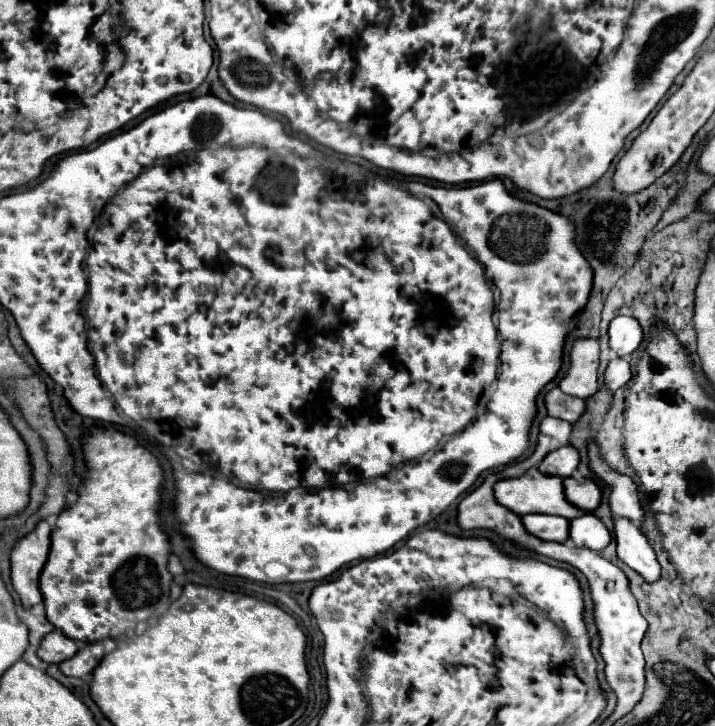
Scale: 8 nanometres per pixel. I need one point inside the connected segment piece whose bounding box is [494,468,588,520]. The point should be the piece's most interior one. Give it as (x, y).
(534, 492)

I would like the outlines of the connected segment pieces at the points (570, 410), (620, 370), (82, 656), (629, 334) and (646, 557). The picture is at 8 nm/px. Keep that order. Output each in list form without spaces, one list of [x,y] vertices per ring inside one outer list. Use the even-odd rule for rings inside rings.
[[[554,388],[546,394],[546,408],[548,408],[548,414],[552,418],[560,418],[560,420],[566,420],[570,424],[578,422],[580,416],[586,412],[584,400],[572,398],[572,396],[560,392],[560,388]]]
[[[614,358],[608,368],[606,368],[606,384],[612,392],[616,392],[620,386],[628,384],[630,378],[632,378],[632,372],[630,372],[630,362],[626,358]]]
[[[88,644],[86,648],[80,648],[76,652],[76,656],[72,656],[70,660],[64,660],[60,664],[60,672],[72,678],[88,678],[92,674],[92,670],[98,666],[98,662],[102,660],[104,652],[102,652],[102,644]]]
[[[630,316],[614,318],[610,322],[608,334],[610,334],[610,348],[618,356],[632,354],[640,346],[640,342],[644,338],[644,332],[642,332],[640,322],[636,318],[630,318]]]
[[[616,518],[614,524],[616,524],[618,558],[624,564],[628,564],[632,570],[636,570],[648,584],[658,582],[660,580],[660,564],[656,560],[652,546],[648,544],[646,536],[630,520]]]

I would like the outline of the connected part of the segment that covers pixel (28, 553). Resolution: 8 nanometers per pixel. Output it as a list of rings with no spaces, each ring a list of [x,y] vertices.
[[[40,522],[28,536],[20,538],[10,554],[12,586],[26,610],[42,602],[38,578],[50,550],[50,526]]]

